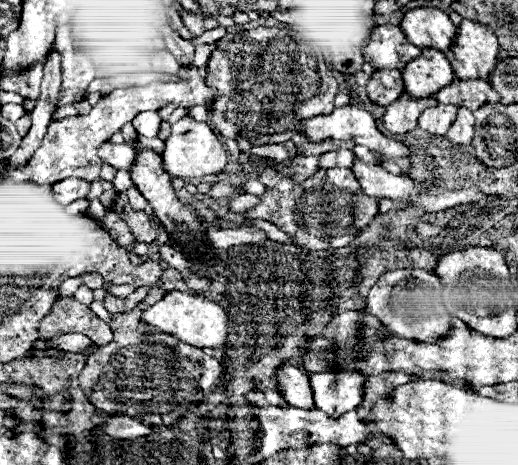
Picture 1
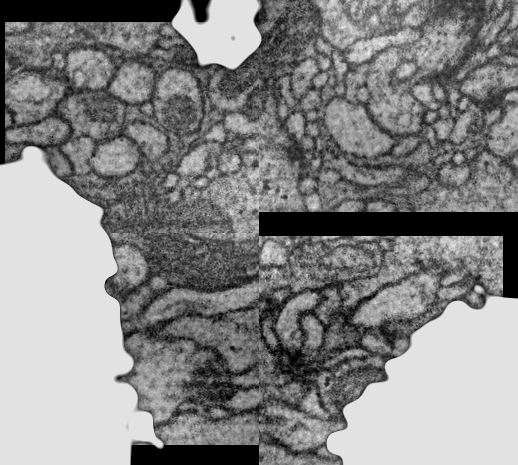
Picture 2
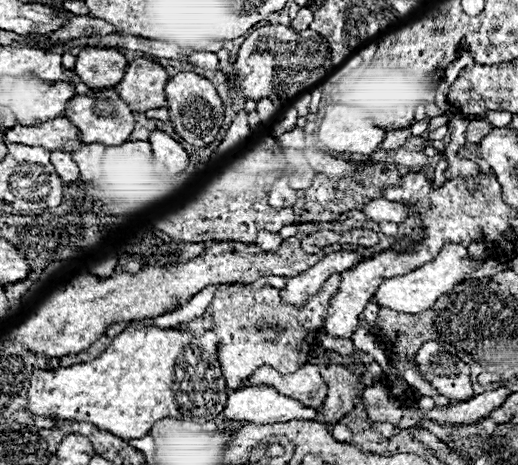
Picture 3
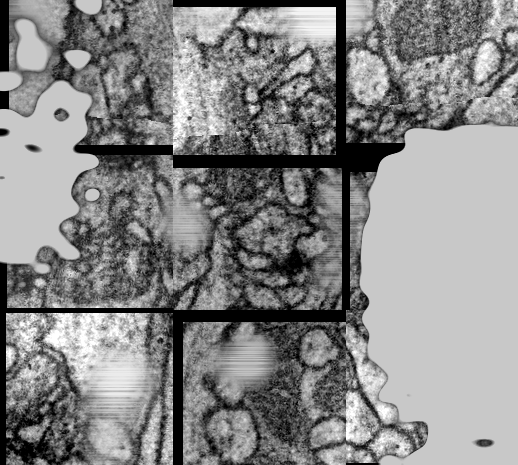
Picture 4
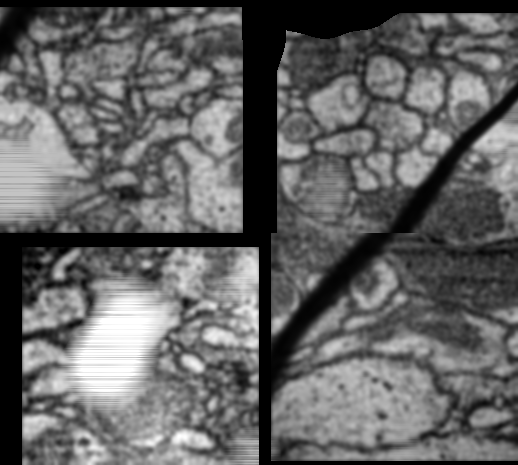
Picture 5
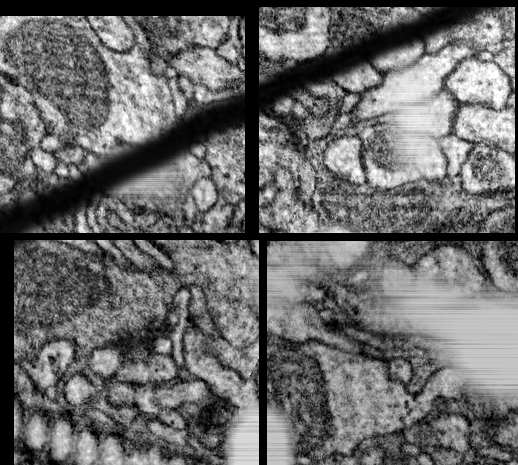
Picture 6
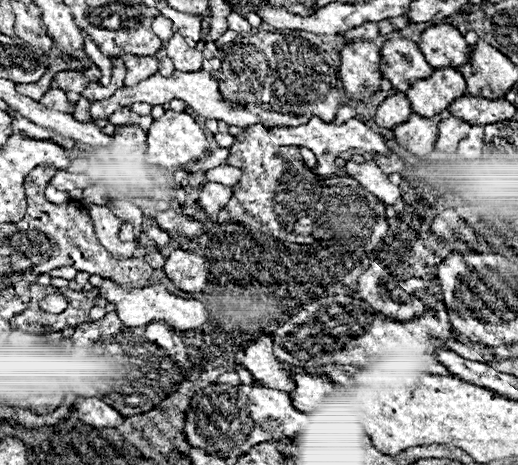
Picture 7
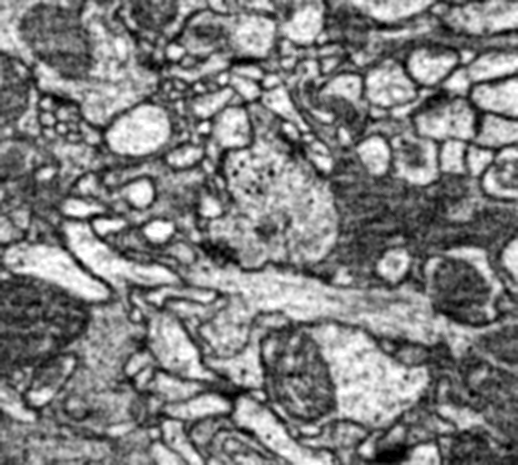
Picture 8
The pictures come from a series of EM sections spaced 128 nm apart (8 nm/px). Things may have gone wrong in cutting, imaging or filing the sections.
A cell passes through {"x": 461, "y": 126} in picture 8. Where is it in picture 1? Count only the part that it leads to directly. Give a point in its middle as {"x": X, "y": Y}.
{"x": 431, "y": 72}

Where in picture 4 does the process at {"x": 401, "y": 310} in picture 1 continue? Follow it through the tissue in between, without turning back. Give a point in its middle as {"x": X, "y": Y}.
{"x": 228, "y": 387}

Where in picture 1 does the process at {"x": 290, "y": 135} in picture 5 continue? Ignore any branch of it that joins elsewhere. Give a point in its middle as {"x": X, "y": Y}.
{"x": 517, "y": 80}

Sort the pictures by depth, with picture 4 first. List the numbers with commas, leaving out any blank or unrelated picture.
4, 6, 8, 3, 2, 5, 7, 1

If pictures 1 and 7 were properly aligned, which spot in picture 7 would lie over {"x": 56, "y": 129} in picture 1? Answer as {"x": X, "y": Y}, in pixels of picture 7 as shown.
{"x": 44, "y": 118}

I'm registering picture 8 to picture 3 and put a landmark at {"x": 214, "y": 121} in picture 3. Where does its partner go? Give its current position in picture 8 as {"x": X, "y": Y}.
{"x": 312, "y": 92}

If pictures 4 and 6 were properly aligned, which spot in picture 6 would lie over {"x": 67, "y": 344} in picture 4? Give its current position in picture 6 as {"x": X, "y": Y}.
{"x": 353, "y": 433}

